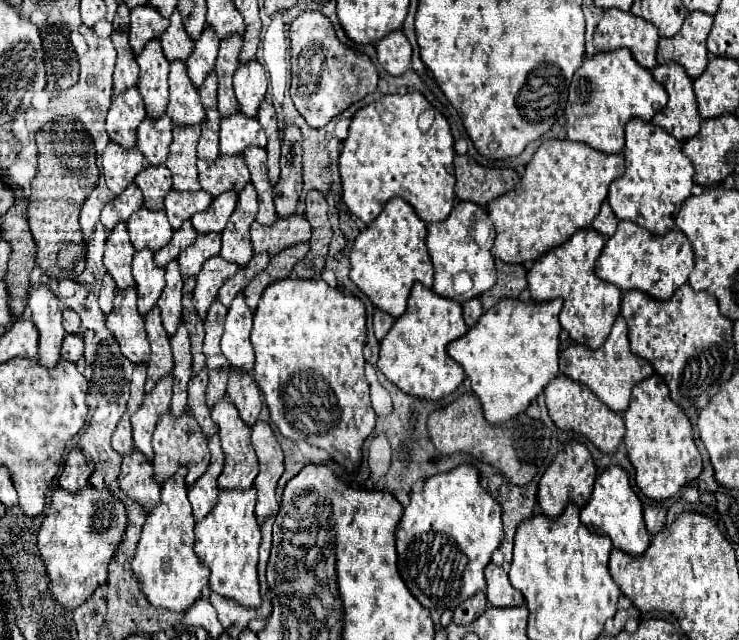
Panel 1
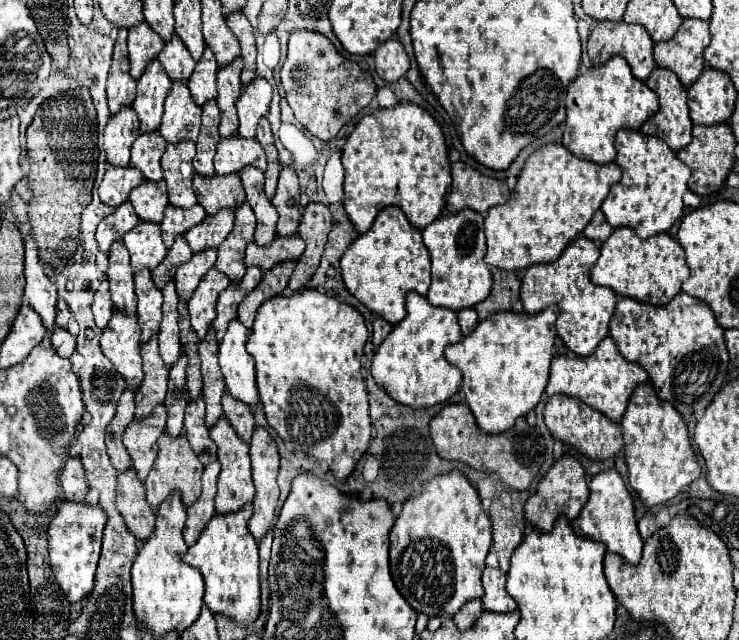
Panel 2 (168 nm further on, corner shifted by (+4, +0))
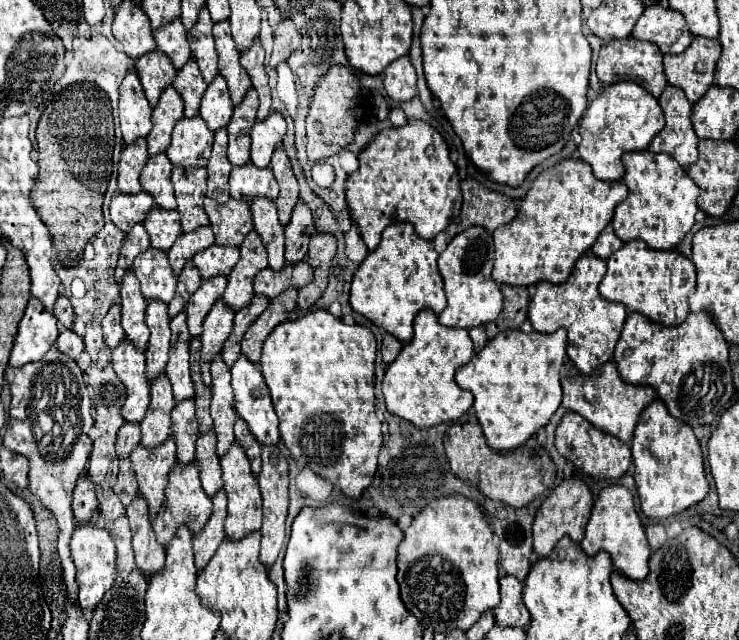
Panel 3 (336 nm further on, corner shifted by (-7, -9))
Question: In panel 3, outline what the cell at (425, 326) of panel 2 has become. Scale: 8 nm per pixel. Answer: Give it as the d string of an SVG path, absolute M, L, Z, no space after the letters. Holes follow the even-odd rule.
M422 309L414 319L414 339L406 343L400 351L400 357L388 365L382 381L388 413L398 415L420 429L460 419L472 407L474 397L470 391L464 391L456 385L454 373L466 365L472 355L474 349L468 331L448 329L438 323L438 317L432 311Z

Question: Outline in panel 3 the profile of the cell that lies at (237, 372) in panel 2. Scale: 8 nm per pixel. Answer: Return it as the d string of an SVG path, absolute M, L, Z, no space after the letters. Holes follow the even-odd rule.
M240 355L240 359L236 361L236 365L232 367L232 391L234 391L234 409L236 409L238 417L248 423L248 429L250 429L250 433L258 439L258 443L260 443L260 445L276 445L276 443L280 441L278 417L276 417L276 413L274 413L268 387L264 385L264 377L262 377L258 365L250 363L250 361L248 361L246 357L242 357L242 355Z

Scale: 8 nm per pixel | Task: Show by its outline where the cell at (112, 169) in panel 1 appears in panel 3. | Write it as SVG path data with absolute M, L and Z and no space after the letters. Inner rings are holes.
M144 191L132 197L124 197L122 193L116 193L110 203L110 217L112 217L112 223L122 233L128 233L136 223L144 223L146 215L152 209L154 209L152 195Z

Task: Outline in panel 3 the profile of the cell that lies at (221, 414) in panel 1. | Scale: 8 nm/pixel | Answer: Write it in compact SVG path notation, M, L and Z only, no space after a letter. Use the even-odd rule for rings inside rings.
M234 443L230 453L226 453L220 459L222 467L222 479L224 479L224 491L228 497L228 517L226 517L226 535L230 541L240 541L246 535L260 531L262 527L262 497L258 489L258 481L250 471L250 461L244 453L244 449Z

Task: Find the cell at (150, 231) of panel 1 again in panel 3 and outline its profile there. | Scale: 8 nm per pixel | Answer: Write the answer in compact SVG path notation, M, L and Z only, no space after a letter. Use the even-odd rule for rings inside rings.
M150 247L146 253L136 257L132 271L142 285L144 299L158 299L164 303L172 301L178 281L168 265L166 253Z

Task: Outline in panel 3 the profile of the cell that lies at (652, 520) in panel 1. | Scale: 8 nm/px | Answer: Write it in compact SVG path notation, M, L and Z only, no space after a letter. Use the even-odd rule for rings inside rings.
M660 523L646 527L646 537L648 537L648 543L650 543L652 551L660 549L660 547L664 545L664 541L668 539L668 537L666 537L666 529L664 529L664 525L660 525Z

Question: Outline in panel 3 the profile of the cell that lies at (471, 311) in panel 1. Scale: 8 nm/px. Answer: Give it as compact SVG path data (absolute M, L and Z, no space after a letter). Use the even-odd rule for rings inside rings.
M484 327L470 329L468 333L470 333L470 339L472 339L472 343L474 343L474 351L476 351L476 353L478 353L478 351L482 351L482 349L484 349L484 345L488 343L488 337L486 337Z

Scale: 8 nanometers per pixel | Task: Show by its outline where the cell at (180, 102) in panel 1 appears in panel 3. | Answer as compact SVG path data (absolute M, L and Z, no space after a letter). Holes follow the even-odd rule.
M202 117L180 119L172 133L172 143L166 149L166 157L174 167L192 169L208 163L214 143L214 133L204 125Z

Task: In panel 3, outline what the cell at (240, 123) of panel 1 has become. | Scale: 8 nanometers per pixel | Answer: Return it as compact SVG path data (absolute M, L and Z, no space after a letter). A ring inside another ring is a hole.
M252 163L234 167L230 173L230 195L234 199L252 201L256 197L278 199L278 183L270 169L256 169Z

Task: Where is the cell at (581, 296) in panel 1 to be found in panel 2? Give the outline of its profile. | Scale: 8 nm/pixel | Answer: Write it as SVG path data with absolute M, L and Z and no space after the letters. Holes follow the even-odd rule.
M579 236L569 242L569 246L555 262L529 266L521 284L521 300L525 312L535 314L551 304L559 306L557 334L567 344L567 348L579 356L589 356L597 348L597 344L609 334L609 320L617 304L617 296L613 290L595 286L589 278L597 258L599 246L593 240Z

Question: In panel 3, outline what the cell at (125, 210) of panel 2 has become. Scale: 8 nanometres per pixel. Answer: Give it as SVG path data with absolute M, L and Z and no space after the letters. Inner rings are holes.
M134 225L132 233L128 233L128 237L124 237L122 243L122 251L120 251L120 259L118 259L118 267L116 267L116 281L120 283L124 273L128 269L132 269L132 261L144 253L150 247L150 237L144 229L144 225Z

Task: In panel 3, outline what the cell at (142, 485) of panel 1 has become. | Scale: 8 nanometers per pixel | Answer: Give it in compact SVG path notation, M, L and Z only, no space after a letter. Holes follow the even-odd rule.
M136 497L136 501L132 501L126 507L126 517L132 529L132 549L134 549L136 565L144 573L144 577L152 577L164 569L166 553L154 537L152 523L146 509L148 509L146 501L142 497Z

